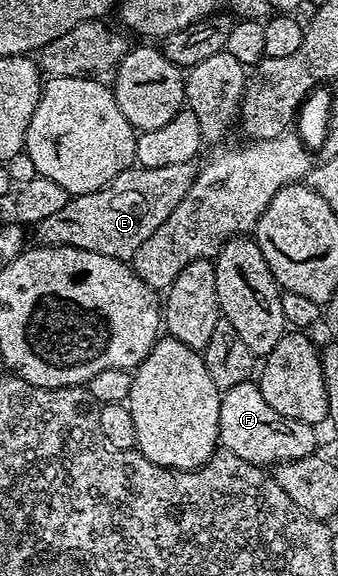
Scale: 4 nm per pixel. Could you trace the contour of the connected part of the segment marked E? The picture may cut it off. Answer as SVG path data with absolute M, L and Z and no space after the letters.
M191 161L174 163L171 167L134 167L123 171L99 191L70 196L69 202L55 211L55 215L47 215L47 219L37 222L36 240L42 245L66 245L95 251L95 255L107 255L120 261L131 259L135 251L155 235L163 219L179 207L183 195L191 191L198 172L198 166Z

